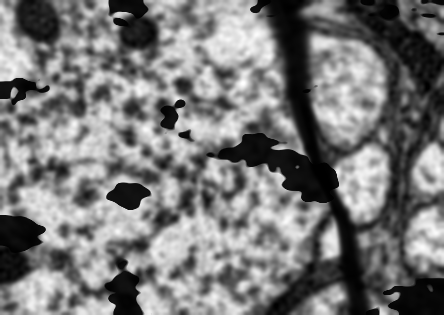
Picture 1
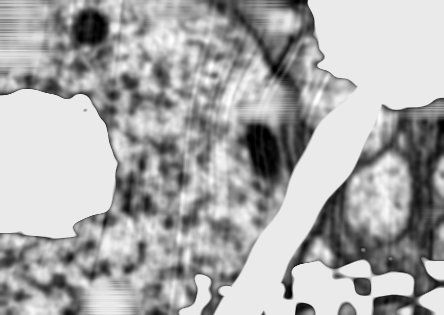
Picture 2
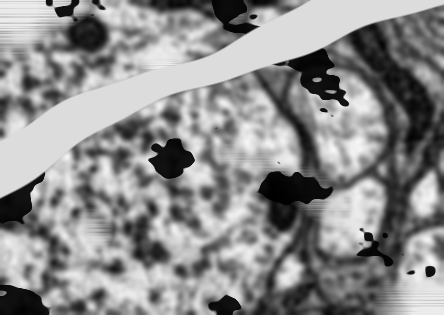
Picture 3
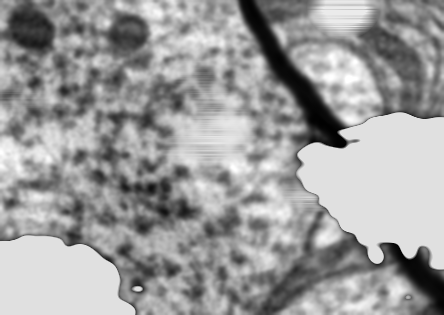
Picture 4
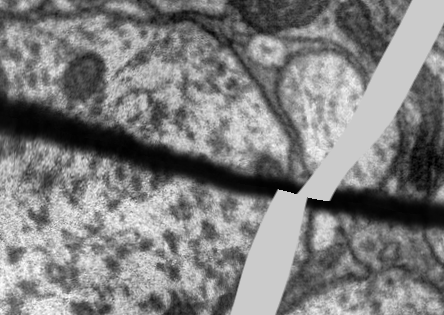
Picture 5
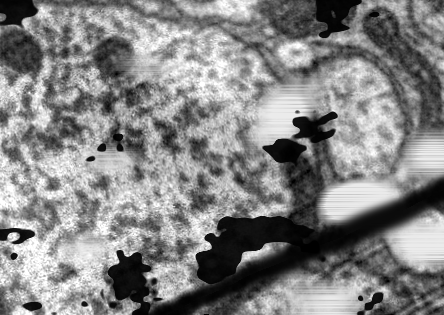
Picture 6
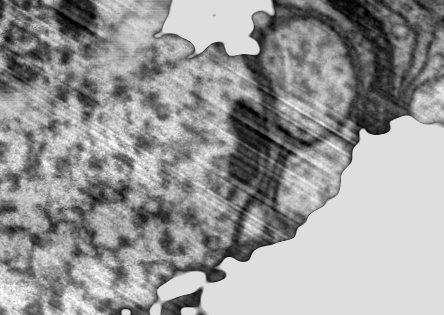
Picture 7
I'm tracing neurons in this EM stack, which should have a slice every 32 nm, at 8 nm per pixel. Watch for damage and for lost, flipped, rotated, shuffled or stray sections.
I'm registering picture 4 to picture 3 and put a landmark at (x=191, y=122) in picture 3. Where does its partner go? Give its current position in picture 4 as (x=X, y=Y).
(x=227, y=80)

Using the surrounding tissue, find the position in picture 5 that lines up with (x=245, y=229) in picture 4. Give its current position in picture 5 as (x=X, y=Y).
(x=216, y=203)

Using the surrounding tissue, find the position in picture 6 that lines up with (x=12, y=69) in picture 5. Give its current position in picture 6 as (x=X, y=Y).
(x=45, y=40)

